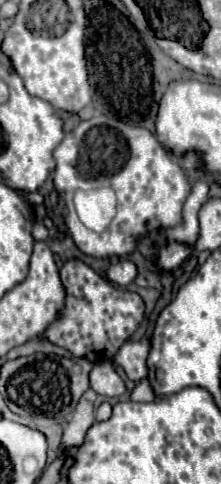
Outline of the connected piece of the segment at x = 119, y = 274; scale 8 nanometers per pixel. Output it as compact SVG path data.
M122 259L122 261L118 261L118 263L112 263L106 273L108 273L108 279L110 279L112 283L126 287L126 285L130 285L130 283L136 279L138 267L136 267L130 259Z

